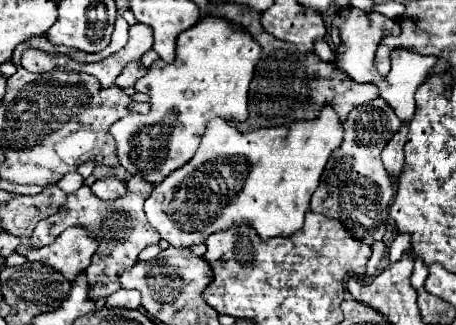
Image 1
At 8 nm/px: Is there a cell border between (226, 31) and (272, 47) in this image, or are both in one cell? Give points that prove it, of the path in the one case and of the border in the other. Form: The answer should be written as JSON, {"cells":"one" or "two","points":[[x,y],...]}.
{"cells":"two","points":[[204,12],[226,18],[233,22],[233,24],[244,26],[261,45],[262,56],[255,68],[255,75],[251,85]]}

